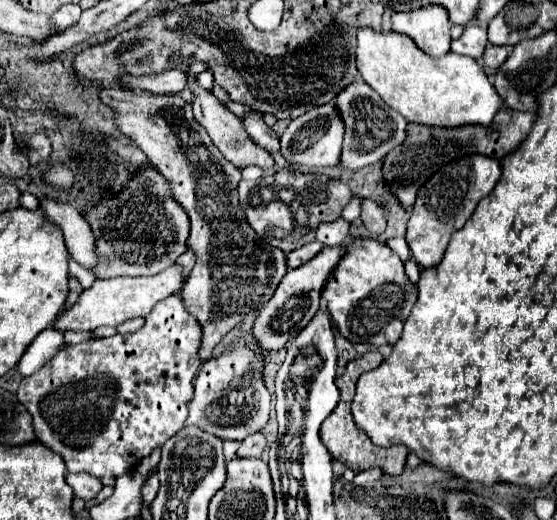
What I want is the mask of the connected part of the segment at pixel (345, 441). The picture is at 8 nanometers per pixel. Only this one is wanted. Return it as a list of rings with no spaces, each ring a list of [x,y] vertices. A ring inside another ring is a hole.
[[[353,392],[341,394],[337,408],[331,412],[331,416],[321,426],[321,432],[319,432],[321,442],[325,444],[325,448],[333,456],[333,460],[339,460],[341,464],[349,466],[353,472],[363,472],[363,470],[369,470],[369,468],[381,468],[381,472],[385,476],[399,476],[405,468],[405,458],[407,458],[409,450],[405,450],[405,446],[393,446],[393,448],[387,448],[387,450],[373,446],[371,440],[365,438],[365,434],[361,430],[357,430],[357,426],[353,424],[353,416],[349,412],[351,396],[353,396]]]

